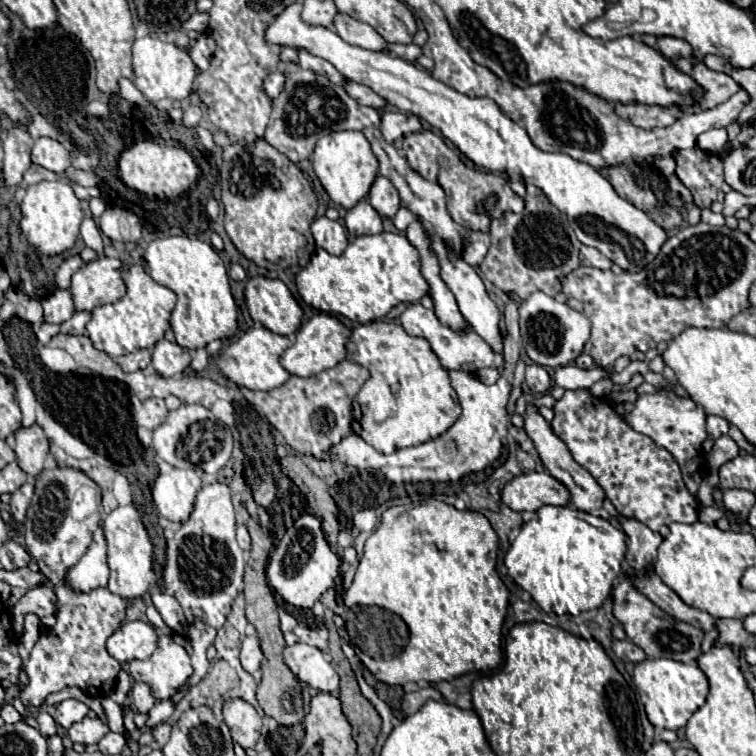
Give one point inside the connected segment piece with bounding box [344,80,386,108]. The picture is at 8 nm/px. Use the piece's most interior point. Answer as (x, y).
(363, 94)

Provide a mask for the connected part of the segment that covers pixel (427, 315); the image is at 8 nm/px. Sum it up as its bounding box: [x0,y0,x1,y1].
[400,304,502,372]

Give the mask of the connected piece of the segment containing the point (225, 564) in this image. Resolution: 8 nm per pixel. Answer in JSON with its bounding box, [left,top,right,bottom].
[164,482,246,628]

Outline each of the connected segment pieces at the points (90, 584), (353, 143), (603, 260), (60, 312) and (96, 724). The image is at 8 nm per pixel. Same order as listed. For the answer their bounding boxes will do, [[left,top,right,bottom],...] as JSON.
[[64,528,110,592],[310,132,378,208],[580,246,612,270],[42,290,76,324],[68,716,110,746]]

